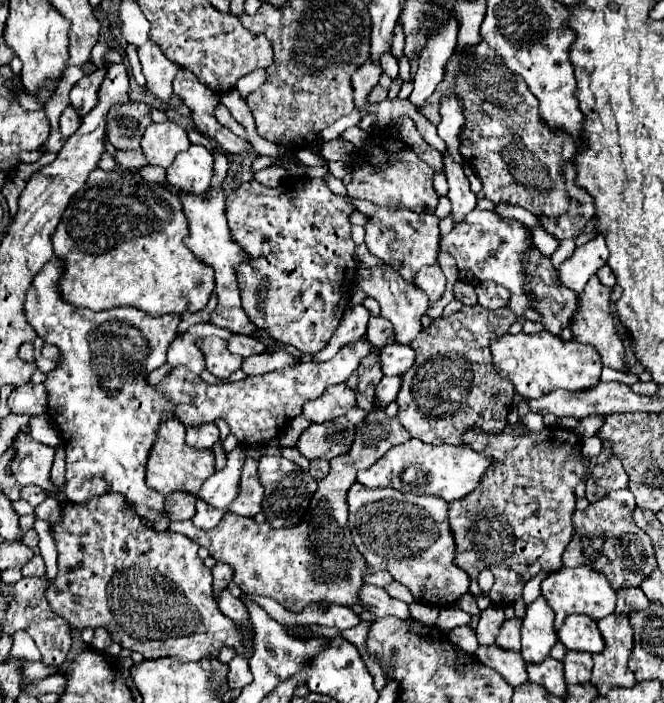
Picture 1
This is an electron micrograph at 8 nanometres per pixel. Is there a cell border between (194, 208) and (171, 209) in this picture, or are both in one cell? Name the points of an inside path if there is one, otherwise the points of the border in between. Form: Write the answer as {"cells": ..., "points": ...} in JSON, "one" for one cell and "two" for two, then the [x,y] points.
{"cells":"two","points":[[180,197],[190,230],[189,236],[184,239],[185,244],[203,264],[210,266],[214,270],[215,285]]}

